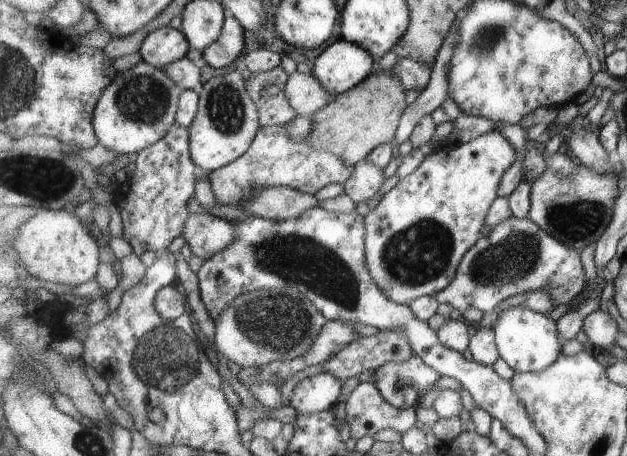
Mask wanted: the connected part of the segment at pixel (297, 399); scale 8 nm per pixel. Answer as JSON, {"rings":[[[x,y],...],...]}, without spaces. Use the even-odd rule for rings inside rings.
{"rings":[[[324,371],[306,377],[292,389],[290,405],[298,414],[328,411],[340,398],[343,384],[343,380]]]}

